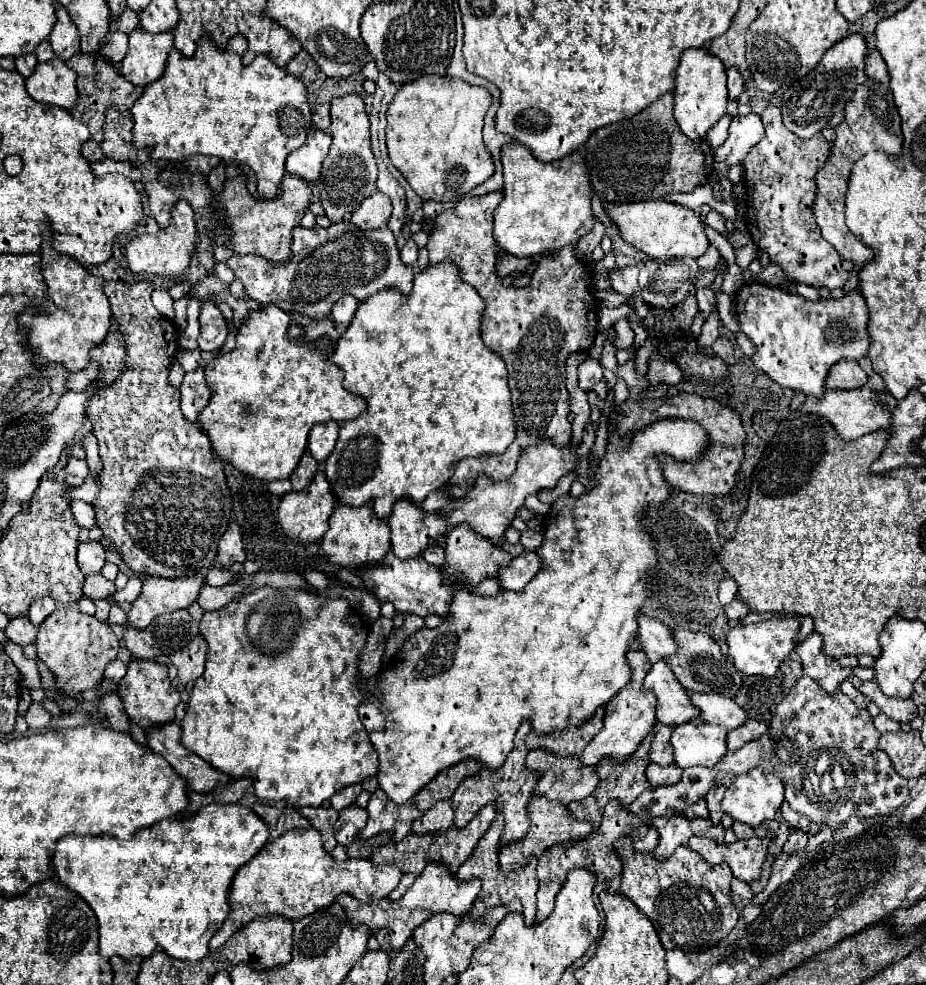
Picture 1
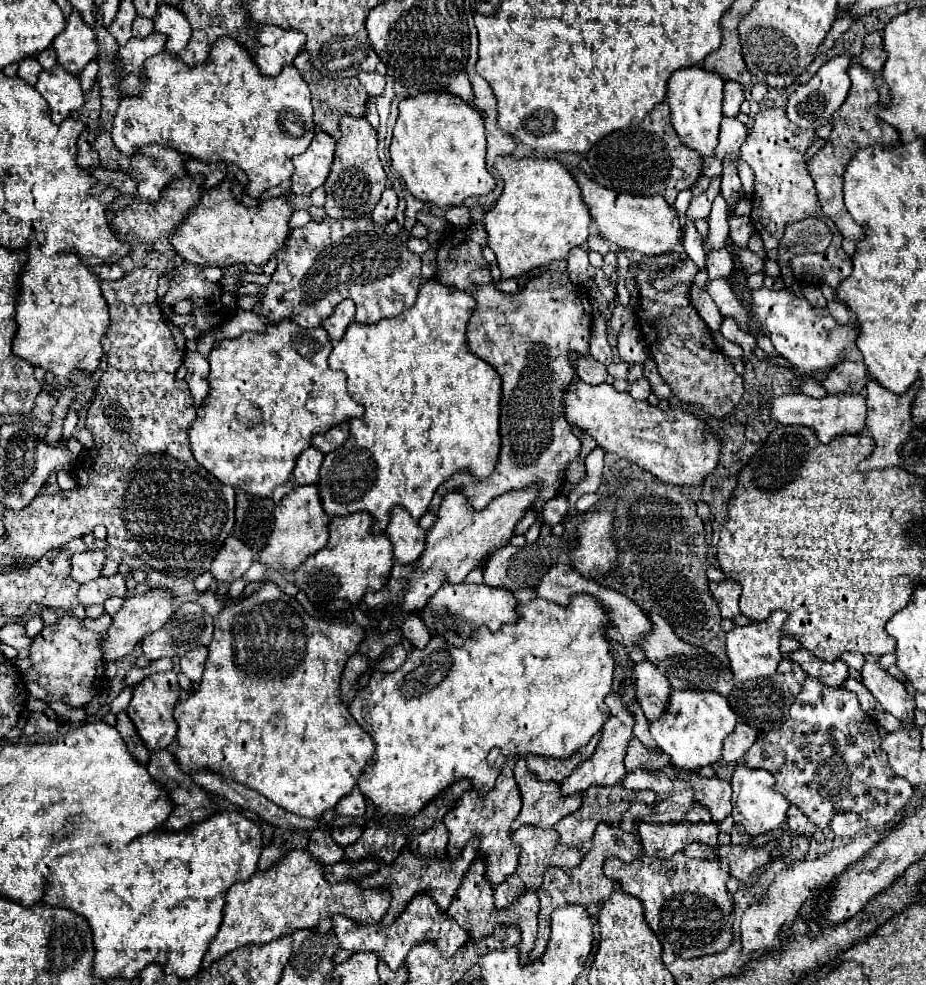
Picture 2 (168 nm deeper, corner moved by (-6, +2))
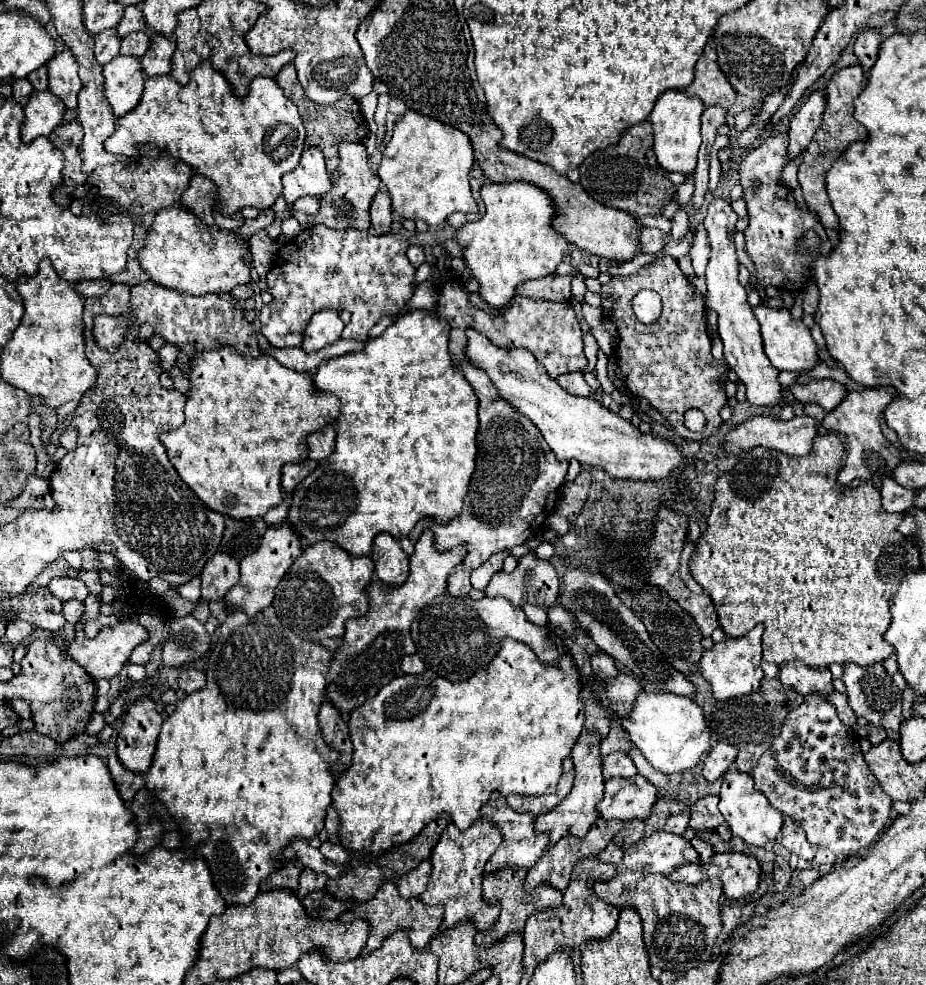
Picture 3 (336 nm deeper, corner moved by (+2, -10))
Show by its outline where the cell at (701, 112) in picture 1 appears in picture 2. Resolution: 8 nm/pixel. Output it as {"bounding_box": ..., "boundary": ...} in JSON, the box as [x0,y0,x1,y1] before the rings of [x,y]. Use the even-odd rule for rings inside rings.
{"bounding_box":[668,66,724,156],"boundary":[[[700,66],[680,68],[672,72],[668,82],[668,104],[672,114],[672,126],[678,132],[680,140],[684,140],[690,148],[698,150],[702,156],[714,156],[718,146],[718,130],[722,122],[722,96],[724,96],[724,80],[716,76],[716,72],[704,72]]]}

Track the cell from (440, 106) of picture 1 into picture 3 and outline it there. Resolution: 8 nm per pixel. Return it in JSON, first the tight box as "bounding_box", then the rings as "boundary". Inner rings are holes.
{"bounding_box":[378,110,478,226],"boundary":[[[408,110],[396,122],[394,134],[382,152],[378,176],[392,196],[396,214],[438,226],[454,212],[468,214],[478,210],[468,182],[468,172],[472,166],[474,150],[464,132]]]}

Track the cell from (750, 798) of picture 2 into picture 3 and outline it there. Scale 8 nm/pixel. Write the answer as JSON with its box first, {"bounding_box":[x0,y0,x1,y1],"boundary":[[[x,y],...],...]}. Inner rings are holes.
{"bounding_box":[720,770,782,846],"boundary":[[[728,770],[722,776],[722,790],[720,790],[720,812],[724,814],[730,830],[734,836],[742,838],[748,846],[766,846],[772,842],[780,828],[782,828],[782,814],[776,812],[764,794],[760,794],[754,788],[754,780],[750,774],[738,772],[738,770]]]}

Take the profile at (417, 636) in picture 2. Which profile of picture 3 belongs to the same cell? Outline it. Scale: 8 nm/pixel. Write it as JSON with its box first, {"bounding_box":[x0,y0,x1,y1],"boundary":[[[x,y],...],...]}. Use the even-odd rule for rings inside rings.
{"bounding_box":[402,656,424,674],"boundary":[[[406,656],[406,658],[402,660],[402,672],[404,672],[404,674],[424,672],[424,662],[420,660],[420,656]]]}

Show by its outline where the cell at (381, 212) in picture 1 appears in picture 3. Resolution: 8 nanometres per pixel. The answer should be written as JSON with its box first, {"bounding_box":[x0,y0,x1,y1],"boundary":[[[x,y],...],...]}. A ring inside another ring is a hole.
{"bounding_box":[370,192,392,234],"boundary":[[[378,192],[370,206],[372,216],[372,230],[374,234],[388,234],[392,224],[392,204],[388,192]]]}

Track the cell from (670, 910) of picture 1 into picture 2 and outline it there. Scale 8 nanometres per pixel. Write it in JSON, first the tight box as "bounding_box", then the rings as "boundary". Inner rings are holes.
{"bounding_box":[604,852,734,958],"boundary":[[[678,852],[668,860],[640,856],[626,864],[616,856],[610,856],[604,862],[604,874],[620,882],[626,894],[642,900],[646,920],[662,942],[664,952],[674,952],[680,958],[698,958],[722,952],[730,946],[734,938],[734,904],[726,890],[726,880],[730,878],[727,859],[698,860]]]}

